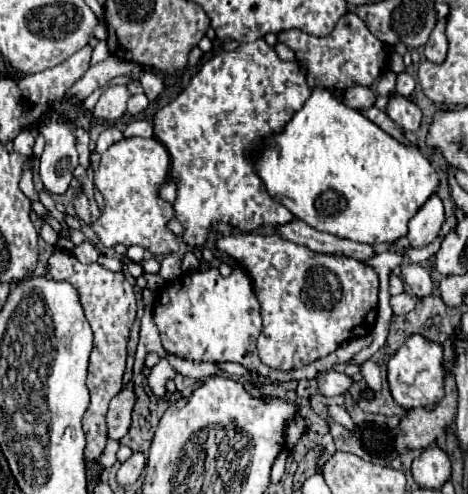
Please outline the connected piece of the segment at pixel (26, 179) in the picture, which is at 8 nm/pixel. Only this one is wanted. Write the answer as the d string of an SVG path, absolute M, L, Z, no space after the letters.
M24 167L24 171L22 171L20 191L22 191L28 199L38 199L38 197L36 197L36 191L34 191L34 185L32 185L32 171L30 171L30 167Z

